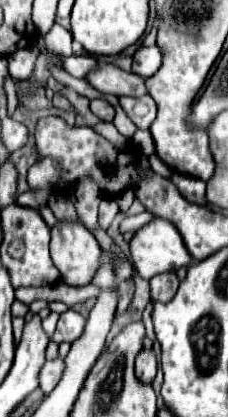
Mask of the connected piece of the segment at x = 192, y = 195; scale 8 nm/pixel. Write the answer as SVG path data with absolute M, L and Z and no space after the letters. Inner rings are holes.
M172 173L170 181L178 187L178 191L190 201L190 203L198 203L198 205L206 205L204 201L204 191L206 191L206 183L188 175L178 175Z

